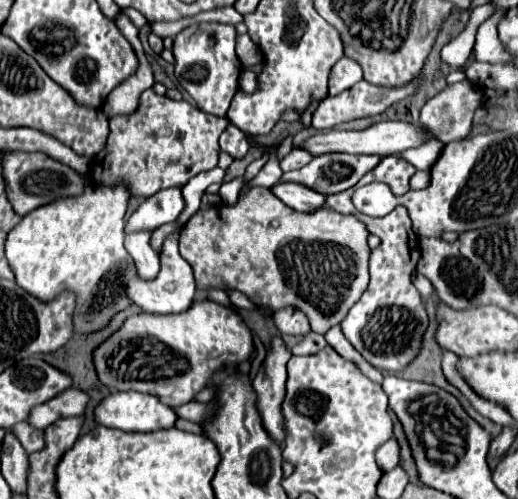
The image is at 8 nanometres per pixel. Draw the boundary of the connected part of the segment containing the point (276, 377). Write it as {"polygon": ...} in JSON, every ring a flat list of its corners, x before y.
{"polygon":[[274,337,272,351,264,359,256,379,252,381,252,387,258,395,258,413,262,417,264,429,268,435,282,445,286,439,284,429,284,417,282,417,282,403,286,393,286,363,290,359,290,351,284,347,280,337]]}

